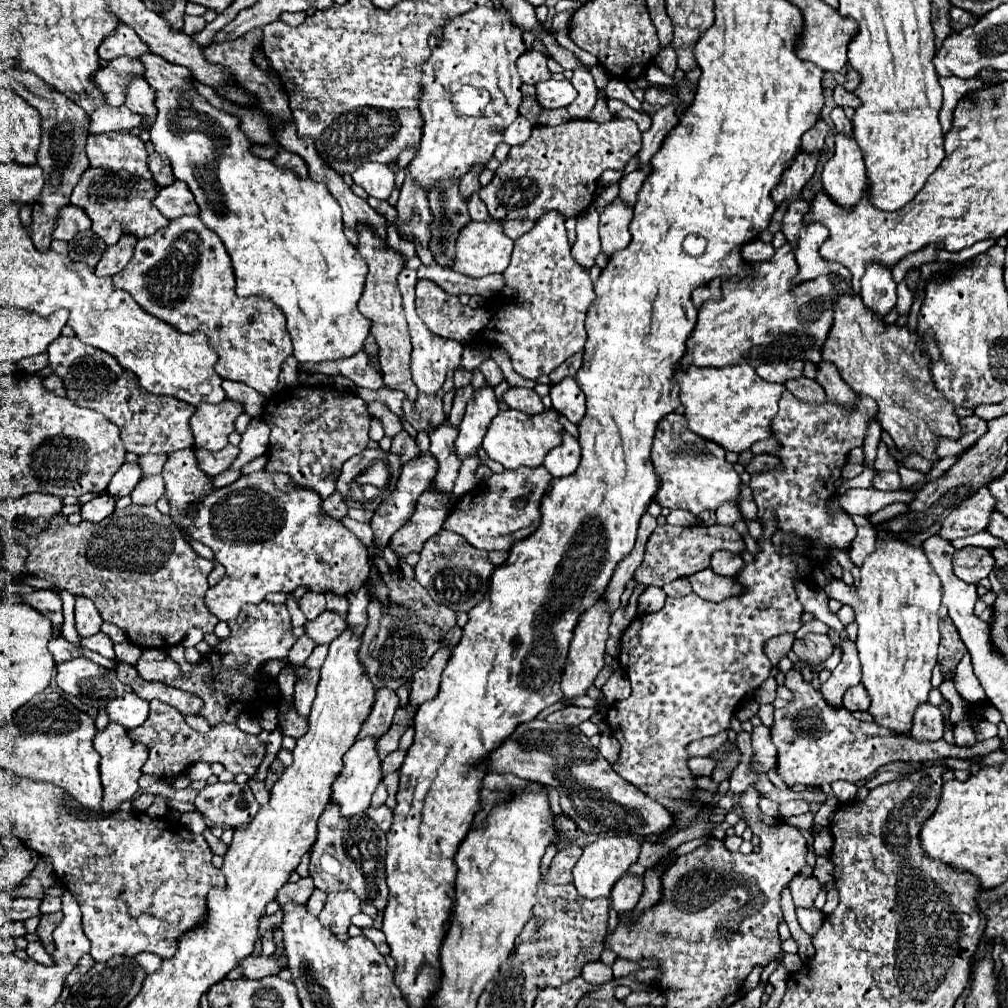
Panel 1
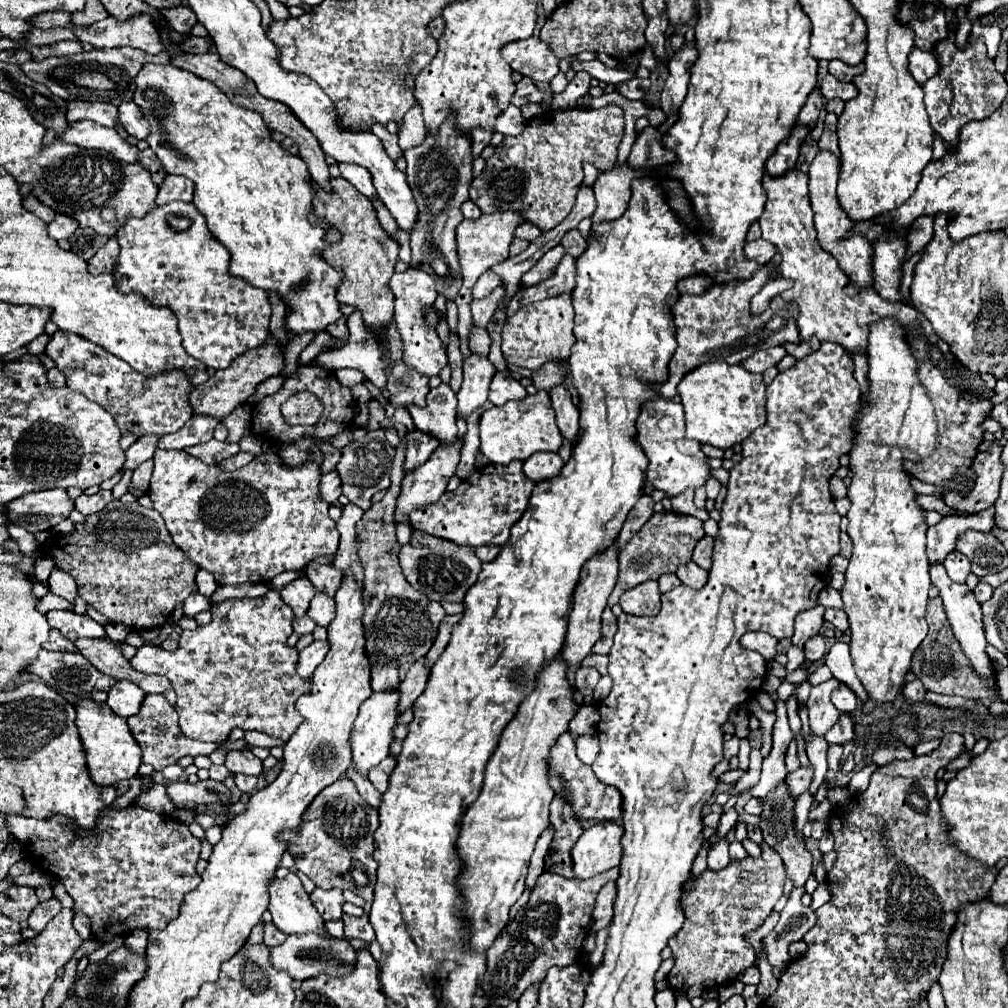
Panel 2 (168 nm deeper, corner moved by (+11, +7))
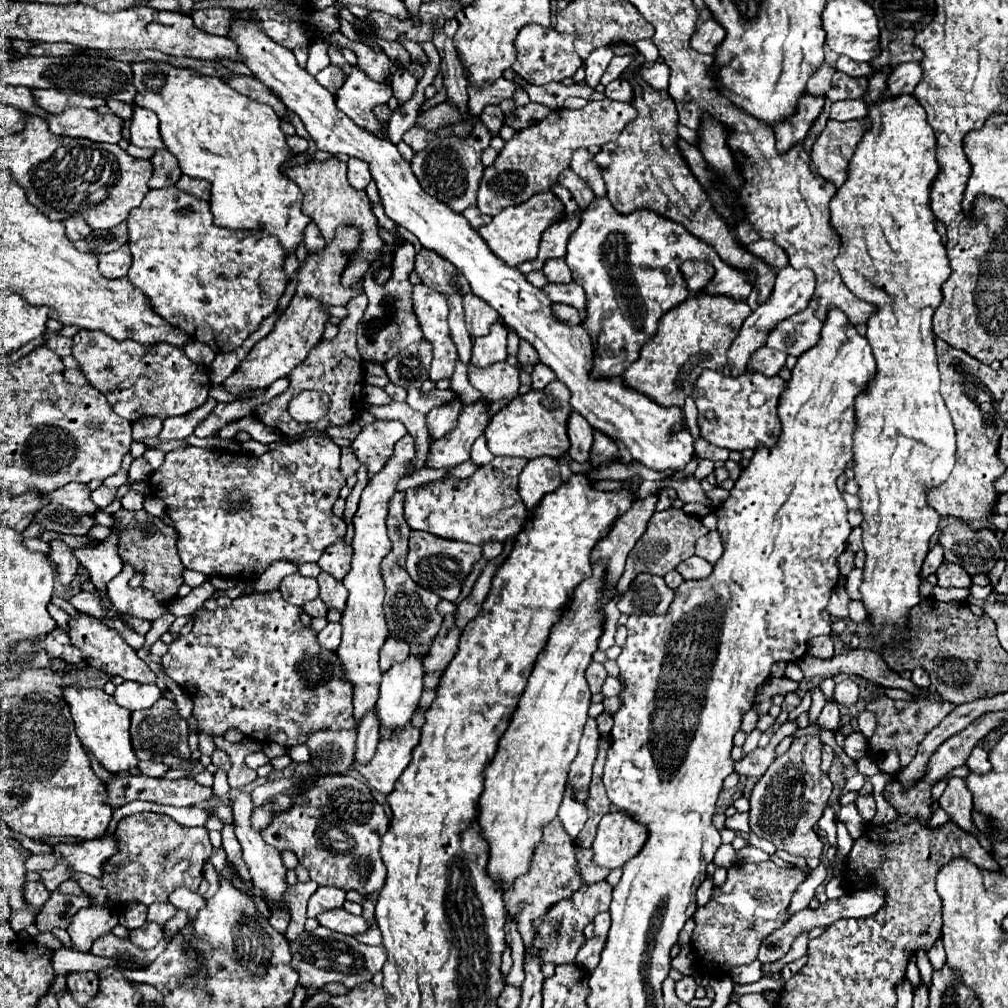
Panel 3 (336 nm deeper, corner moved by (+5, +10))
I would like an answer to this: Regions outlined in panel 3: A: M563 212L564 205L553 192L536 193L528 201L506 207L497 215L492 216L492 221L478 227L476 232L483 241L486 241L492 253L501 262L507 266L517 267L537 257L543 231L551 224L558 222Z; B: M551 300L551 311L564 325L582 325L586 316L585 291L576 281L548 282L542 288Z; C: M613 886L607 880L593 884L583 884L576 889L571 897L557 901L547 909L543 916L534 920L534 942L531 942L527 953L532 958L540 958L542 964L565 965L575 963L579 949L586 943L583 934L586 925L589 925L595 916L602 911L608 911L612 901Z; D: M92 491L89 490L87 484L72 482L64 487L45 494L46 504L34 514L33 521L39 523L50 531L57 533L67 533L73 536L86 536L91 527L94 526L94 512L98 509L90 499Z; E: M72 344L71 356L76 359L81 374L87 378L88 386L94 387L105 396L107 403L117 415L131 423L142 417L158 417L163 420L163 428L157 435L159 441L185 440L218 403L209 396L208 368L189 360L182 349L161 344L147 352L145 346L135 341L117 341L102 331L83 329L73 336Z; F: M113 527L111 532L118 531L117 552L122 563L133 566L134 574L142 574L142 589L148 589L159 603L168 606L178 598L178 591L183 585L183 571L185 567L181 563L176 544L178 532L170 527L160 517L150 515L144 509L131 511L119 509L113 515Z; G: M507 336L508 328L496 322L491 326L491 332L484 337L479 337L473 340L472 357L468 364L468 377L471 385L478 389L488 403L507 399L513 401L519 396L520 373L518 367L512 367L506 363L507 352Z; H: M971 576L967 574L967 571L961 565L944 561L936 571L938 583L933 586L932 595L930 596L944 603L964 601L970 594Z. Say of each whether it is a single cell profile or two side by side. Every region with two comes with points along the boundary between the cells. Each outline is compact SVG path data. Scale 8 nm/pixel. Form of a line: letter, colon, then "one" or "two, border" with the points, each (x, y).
A: one
B: two, border (552, 302), (572, 305), (578, 311), (581, 320)
C: one
D: one
E: two, border (210, 398), (183, 416), (171, 416), (163, 421)
F: one
G: two, border (505, 361), (500, 360), (486, 368), (475, 367), (469, 364)
H: two, border (937, 585), (953, 586), (968, 588)

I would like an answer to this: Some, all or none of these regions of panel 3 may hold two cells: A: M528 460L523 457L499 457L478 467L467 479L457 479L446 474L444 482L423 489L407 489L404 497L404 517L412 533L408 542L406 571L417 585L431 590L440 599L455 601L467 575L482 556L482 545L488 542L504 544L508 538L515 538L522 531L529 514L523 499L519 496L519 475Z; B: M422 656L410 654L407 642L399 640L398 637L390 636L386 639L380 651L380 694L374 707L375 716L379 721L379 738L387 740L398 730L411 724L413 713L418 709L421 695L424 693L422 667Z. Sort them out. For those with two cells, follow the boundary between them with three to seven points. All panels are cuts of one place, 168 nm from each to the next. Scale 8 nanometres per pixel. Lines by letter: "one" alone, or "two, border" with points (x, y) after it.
A: two, border (412, 530), (433, 532), (447, 539), (481, 546)
B: two, border (410, 654), (404, 660), (394, 663), (382, 673)

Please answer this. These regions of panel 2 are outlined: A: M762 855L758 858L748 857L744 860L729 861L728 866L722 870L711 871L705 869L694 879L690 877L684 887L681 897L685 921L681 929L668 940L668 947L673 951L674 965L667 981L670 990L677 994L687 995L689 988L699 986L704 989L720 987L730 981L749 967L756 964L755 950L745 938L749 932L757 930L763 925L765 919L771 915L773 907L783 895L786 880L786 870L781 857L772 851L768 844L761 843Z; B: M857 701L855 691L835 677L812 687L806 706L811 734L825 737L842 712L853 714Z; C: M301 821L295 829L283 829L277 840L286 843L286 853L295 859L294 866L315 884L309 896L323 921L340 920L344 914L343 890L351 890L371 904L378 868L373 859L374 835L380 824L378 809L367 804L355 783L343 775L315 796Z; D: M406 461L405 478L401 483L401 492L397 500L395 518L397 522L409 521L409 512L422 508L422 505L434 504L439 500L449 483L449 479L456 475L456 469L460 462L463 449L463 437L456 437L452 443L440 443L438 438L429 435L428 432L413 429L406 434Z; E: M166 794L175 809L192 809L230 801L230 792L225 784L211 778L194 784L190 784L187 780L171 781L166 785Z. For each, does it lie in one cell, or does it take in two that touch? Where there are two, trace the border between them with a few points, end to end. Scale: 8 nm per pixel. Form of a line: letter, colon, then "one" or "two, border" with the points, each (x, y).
A: one
B: two, border (841, 684), (831, 693), (832, 703), (841, 713)
C: two, border (316, 887), (319, 886), (325, 889), (338, 887), (342, 890)
D: two, border (439, 442), (438, 446), (424, 462), (414, 466), (406, 473)
E: one

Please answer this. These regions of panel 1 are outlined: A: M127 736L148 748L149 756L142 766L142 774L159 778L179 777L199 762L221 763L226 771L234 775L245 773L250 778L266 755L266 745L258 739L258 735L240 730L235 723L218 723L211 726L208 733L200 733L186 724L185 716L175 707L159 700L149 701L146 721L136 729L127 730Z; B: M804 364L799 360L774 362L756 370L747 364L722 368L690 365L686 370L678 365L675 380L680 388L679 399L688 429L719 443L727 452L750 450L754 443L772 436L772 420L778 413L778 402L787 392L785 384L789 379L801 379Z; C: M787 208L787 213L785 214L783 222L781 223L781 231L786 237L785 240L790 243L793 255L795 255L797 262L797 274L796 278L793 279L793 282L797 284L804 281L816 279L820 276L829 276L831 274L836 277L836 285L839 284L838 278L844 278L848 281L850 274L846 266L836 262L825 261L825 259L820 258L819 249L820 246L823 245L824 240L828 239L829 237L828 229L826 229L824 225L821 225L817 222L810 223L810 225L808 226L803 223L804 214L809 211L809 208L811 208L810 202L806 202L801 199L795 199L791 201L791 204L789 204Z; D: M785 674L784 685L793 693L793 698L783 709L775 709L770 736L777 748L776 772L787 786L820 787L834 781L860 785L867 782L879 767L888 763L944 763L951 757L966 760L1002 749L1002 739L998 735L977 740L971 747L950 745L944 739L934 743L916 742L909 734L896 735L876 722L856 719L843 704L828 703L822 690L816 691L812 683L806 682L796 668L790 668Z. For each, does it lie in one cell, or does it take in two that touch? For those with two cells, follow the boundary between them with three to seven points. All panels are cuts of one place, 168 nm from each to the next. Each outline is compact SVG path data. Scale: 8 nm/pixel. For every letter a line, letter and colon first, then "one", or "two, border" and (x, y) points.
A: one
B: two, border (755, 370), (762, 378), (784, 385)
C: one
D: one

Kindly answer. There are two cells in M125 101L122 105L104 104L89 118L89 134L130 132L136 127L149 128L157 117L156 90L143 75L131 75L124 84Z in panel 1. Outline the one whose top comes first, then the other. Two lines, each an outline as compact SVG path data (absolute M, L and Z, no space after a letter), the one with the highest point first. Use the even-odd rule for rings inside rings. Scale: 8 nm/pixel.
M131 75L124 84L125 101L123 105L129 111L144 116L143 128L149 128L157 117L155 105L156 90L149 85L143 75Z
M104 104L98 107L89 118L89 134L130 132L136 127L143 128L144 116L129 111L125 105Z

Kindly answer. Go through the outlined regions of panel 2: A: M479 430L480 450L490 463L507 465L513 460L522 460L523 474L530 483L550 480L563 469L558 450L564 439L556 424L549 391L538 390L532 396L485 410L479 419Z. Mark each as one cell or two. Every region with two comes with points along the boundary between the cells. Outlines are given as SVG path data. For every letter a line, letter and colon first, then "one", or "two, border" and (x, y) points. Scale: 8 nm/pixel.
A: two, border (557, 452), (539, 451), (522, 461)

